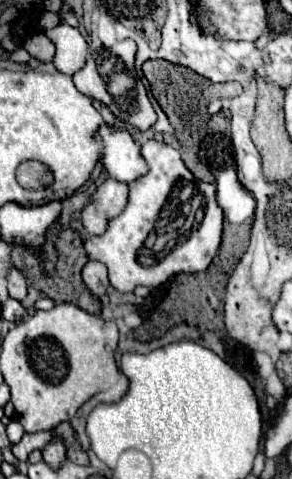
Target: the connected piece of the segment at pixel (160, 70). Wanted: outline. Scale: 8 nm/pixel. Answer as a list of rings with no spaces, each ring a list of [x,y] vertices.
[[[155,59],[155,61],[145,61],[143,63],[143,75],[147,77],[149,85],[151,85],[151,93],[153,97],[157,99],[159,107],[165,111],[165,115],[169,117],[173,129],[175,129],[175,137],[181,145],[181,157],[183,157],[183,163],[187,165],[187,169],[199,179],[199,181],[205,181],[205,183],[215,183],[215,177],[213,173],[199,161],[195,159],[197,157],[197,151],[199,151],[199,145],[201,145],[201,127],[207,127],[207,121],[209,121],[209,113],[207,113],[207,105],[209,101],[215,97],[233,97],[233,95],[239,95],[241,93],[241,87],[237,83],[225,83],[225,85],[215,85],[211,81],[207,81],[205,77],[197,75],[195,71],[183,67],[183,65],[175,65],[175,63],[169,63],[169,61],[161,61],[161,59]]]

